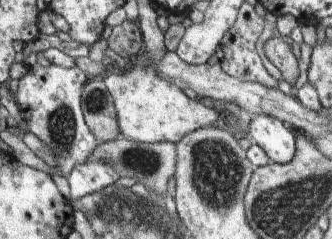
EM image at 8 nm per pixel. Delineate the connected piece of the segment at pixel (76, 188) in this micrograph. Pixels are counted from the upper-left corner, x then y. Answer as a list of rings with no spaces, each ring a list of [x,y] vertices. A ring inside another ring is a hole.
[[[102,160],[89,165],[74,166],[67,180],[70,187],[70,198],[67,201],[74,207],[84,195],[94,194],[107,186],[121,183],[120,176],[116,176],[116,170],[112,170],[112,166]]]

